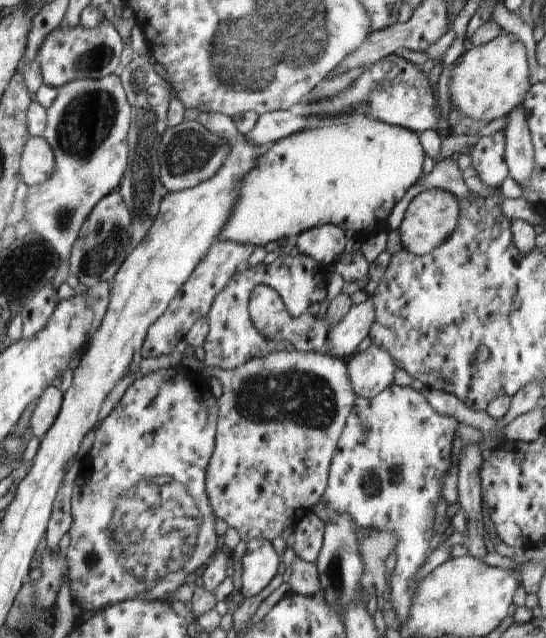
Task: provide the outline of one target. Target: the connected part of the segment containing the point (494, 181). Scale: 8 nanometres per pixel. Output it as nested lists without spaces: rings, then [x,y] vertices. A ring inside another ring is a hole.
[[[504,133],[481,136],[469,153],[471,163],[483,186],[498,189],[509,176],[504,158]]]

